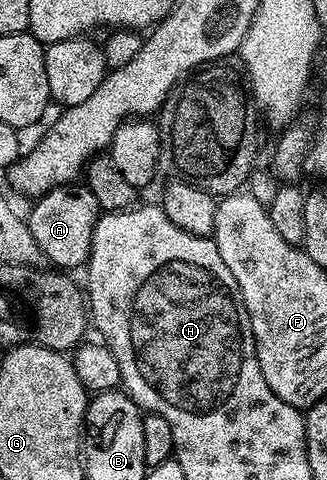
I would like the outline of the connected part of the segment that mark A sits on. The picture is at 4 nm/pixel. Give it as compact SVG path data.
M83 182L62 184L38 197L32 204L35 205L31 213L26 213L25 219L33 238L37 238L37 246L43 251L46 263L59 270L82 269L91 257L93 232L101 215L93 190L89 190Z

